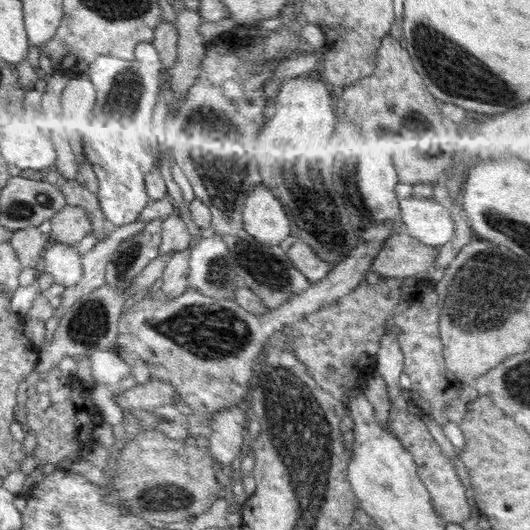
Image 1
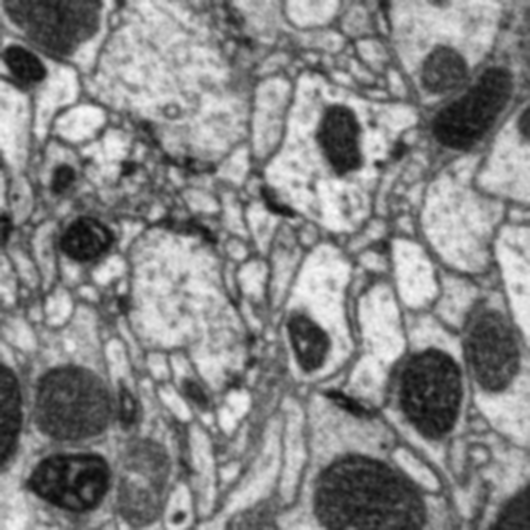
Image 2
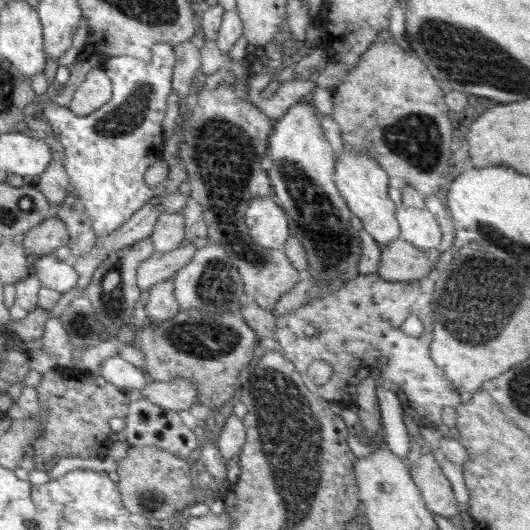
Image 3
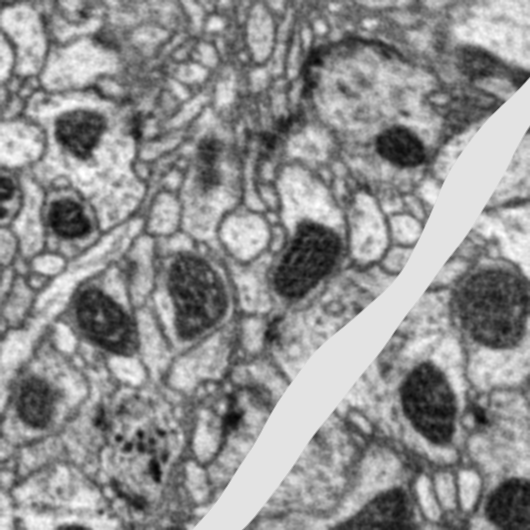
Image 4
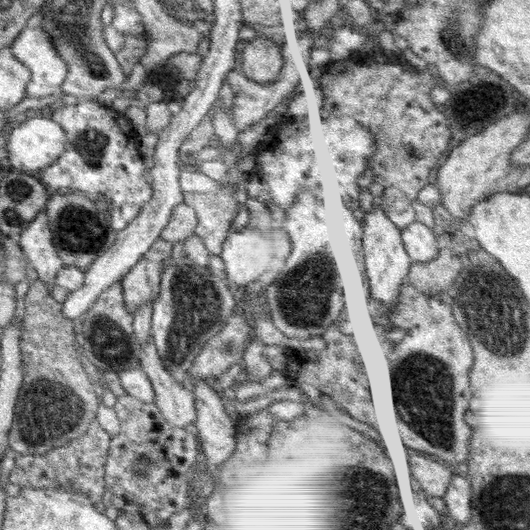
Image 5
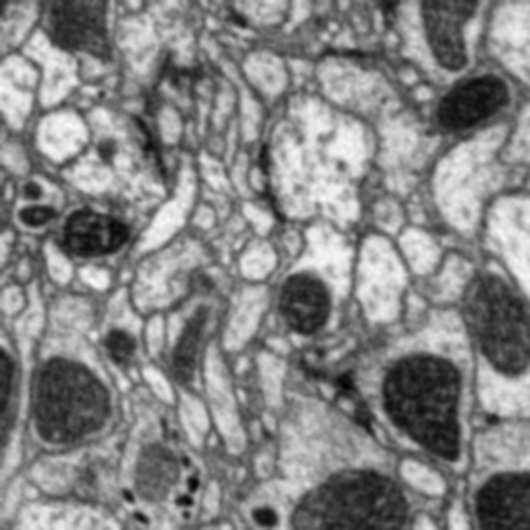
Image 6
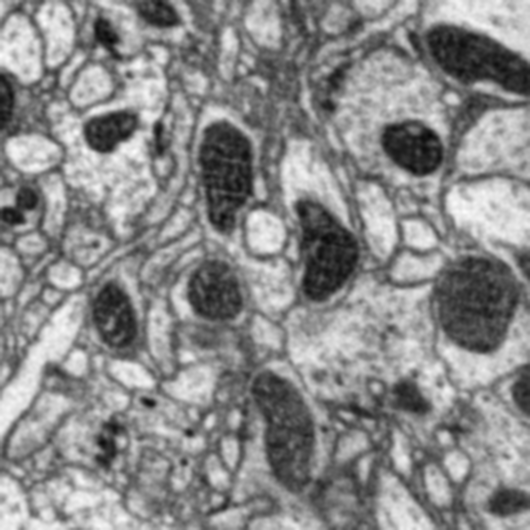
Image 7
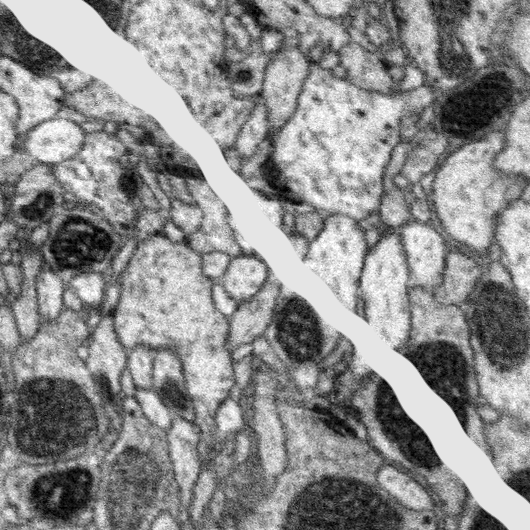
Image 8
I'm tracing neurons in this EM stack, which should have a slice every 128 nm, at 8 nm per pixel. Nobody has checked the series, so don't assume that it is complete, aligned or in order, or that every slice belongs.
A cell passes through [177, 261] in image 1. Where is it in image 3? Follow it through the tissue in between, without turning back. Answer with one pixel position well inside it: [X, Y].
[162, 306]

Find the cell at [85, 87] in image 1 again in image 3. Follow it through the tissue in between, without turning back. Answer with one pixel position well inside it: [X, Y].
[94, 92]

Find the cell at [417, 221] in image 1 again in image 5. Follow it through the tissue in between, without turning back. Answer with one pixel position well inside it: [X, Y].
[420, 241]

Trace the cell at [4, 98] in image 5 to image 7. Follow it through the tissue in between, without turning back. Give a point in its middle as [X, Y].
[19, 49]

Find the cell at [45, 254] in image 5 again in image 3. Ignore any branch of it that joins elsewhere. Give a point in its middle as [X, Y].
[54, 184]

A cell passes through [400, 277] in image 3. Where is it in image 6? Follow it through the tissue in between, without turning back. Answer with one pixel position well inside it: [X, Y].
[458, 271]

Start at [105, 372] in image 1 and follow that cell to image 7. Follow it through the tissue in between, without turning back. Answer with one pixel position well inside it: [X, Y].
[128, 372]

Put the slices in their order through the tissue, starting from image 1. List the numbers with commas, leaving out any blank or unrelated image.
1, 3, 7, 4, 5, 6, 8, 2

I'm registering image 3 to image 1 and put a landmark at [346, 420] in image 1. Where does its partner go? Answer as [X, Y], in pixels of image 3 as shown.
[338, 417]

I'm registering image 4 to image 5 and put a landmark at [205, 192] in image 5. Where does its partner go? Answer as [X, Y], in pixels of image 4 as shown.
[196, 181]

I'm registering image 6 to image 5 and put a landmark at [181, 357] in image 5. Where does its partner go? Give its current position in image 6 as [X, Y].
[193, 347]

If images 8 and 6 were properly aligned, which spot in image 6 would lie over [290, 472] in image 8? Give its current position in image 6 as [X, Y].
[308, 466]

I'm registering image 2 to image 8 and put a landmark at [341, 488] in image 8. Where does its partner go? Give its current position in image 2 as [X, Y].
[360, 468]

